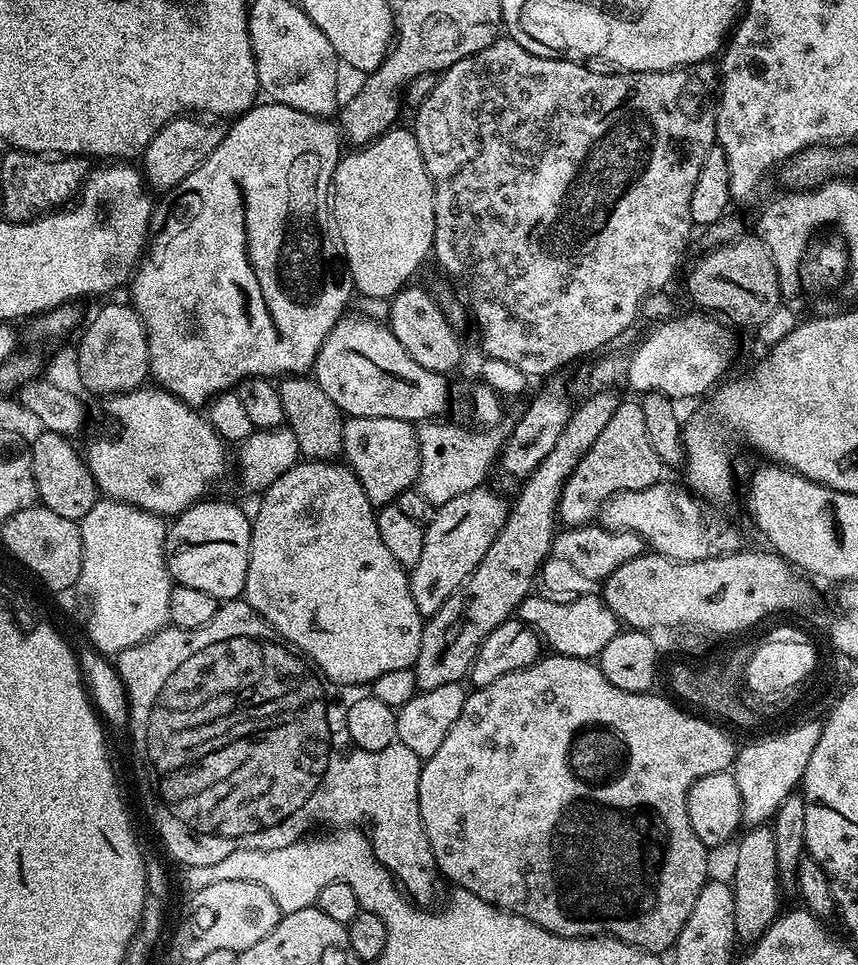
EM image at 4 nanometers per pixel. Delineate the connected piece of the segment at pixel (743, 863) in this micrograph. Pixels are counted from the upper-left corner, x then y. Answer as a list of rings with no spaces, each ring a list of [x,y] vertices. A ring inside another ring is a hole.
[[[752,826],[747,831],[739,837],[741,840],[736,848],[736,865],[733,866],[732,877],[730,877],[734,894],[734,926],[736,927],[736,939],[740,942],[744,940],[754,942],[762,938],[762,934],[766,934],[768,927],[782,912],[778,854],[774,848],[772,829],[768,826]]]

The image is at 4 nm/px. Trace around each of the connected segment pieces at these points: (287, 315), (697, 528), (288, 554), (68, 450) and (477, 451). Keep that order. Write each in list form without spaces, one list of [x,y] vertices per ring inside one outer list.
[[[271,102],[257,103],[247,112],[241,112],[231,124],[232,129],[221,135],[219,146],[208,155],[206,162],[186,174],[186,178],[182,178],[182,182],[178,182],[178,186],[172,189],[172,205],[161,212],[159,209],[155,231],[151,233],[150,243],[130,281],[130,304],[142,318],[148,339],[148,370],[151,379],[171,396],[177,396],[182,403],[193,406],[207,405],[216,396],[235,389],[241,380],[253,376],[283,378],[311,373],[316,367],[318,350],[322,350],[322,342],[326,342],[326,334],[330,334],[333,326],[345,315],[347,308],[344,307],[348,299],[354,296],[352,275],[347,264],[338,259],[337,253],[336,256],[332,253],[324,237],[324,227],[330,224],[332,175],[342,155],[341,129],[331,119],[302,114],[302,110]]]
[[[661,482],[646,490],[630,490],[614,494],[600,508],[598,523],[612,532],[630,530],[644,539],[655,555],[668,560],[698,562],[715,556],[728,556],[745,547],[740,532],[724,516],[719,516],[711,503],[693,494],[687,487]]]
[[[305,459],[298,462],[282,478],[278,478],[269,488],[265,488],[259,497],[260,509],[252,520],[252,545],[250,546],[250,558],[246,570],[246,582],[244,583],[243,599],[248,601],[249,606],[272,628],[291,642],[296,648],[304,652],[315,663],[316,667],[324,673],[327,679],[337,686],[343,684],[371,685],[373,680],[382,678],[382,674],[390,674],[390,670],[402,670],[412,668],[418,658],[418,646],[422,638],[424,620],[421,617],[418,606],[414,606],[412,591],[408,585],[409,573],[386,550],[382,543],[382,534],[378,534],[378,522],[376,521],[377,509],[370,495],[369,489],[361,484],[356,473],[347,463],[333,462],[331,460]]]
[[[37,431],[36,441],[31,441],[32,469],[36,483],[36,495],[45,508],[79,522],[96,504],[98,489],[94,482],[85,457],[76,453],[73,441],[57,432]]]
[[[424,422],[416,428],[416,437],[420,443],[418,489],[435,506],[450,502],[450,498],[458,498],[458,494],[466,494],[481,487],[485,483],[484,475],[488,467],[497,463],[506,439],[505,429],[500,426],[470,433],[459,432],[450,424],[440,423],[444,422]]]

